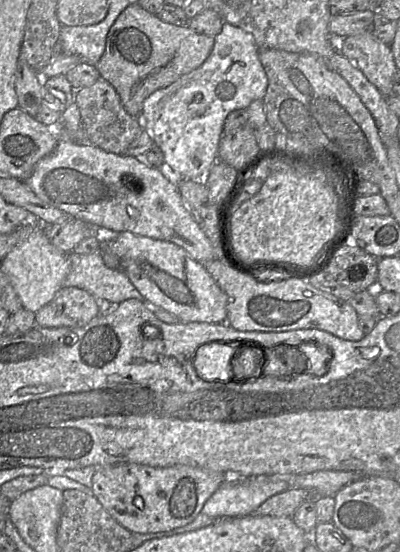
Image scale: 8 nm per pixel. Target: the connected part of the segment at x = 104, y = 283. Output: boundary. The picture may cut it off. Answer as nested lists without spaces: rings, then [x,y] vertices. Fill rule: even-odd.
[[[100,253],[68,254],[69,273],[64,287],[71,286],[87,291],[100,302],[118,305],[128,299],[144,300],[121,269],[107,267]]]

